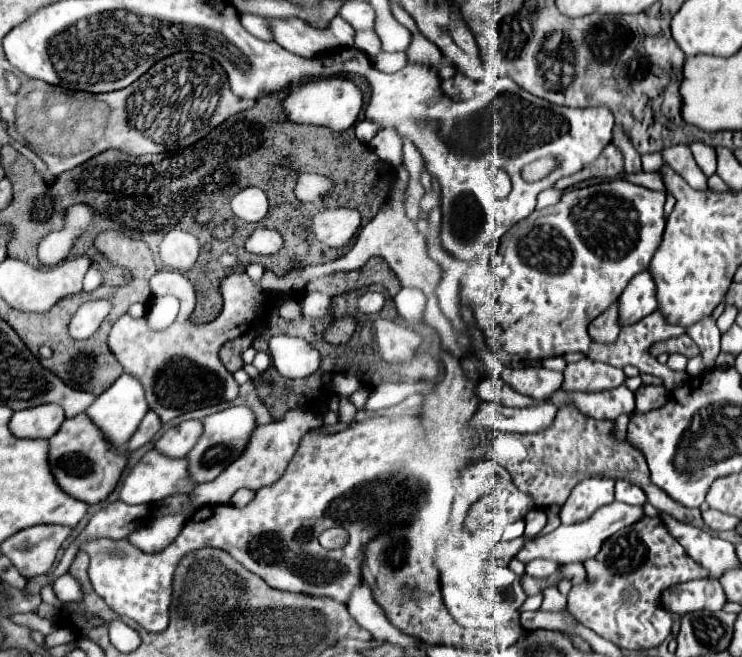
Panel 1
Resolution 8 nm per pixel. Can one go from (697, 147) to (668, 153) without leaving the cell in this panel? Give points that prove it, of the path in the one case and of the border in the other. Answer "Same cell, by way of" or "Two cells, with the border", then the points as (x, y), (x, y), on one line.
Two cells, with the border (687, 144), (698, 167), (702, 169), (707, 178)

